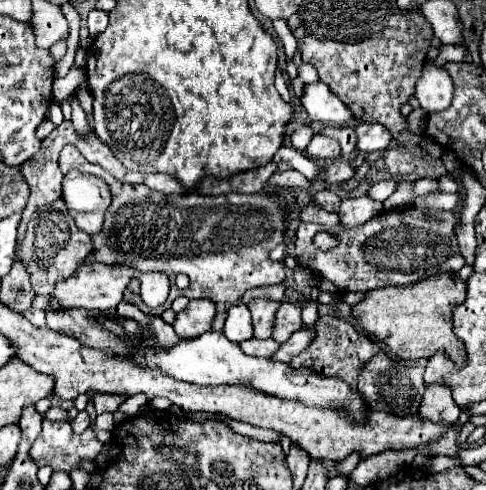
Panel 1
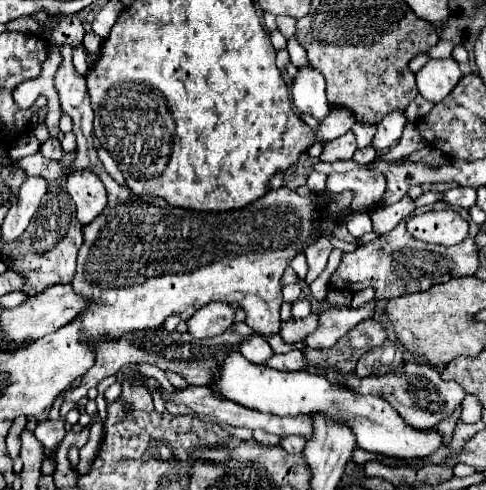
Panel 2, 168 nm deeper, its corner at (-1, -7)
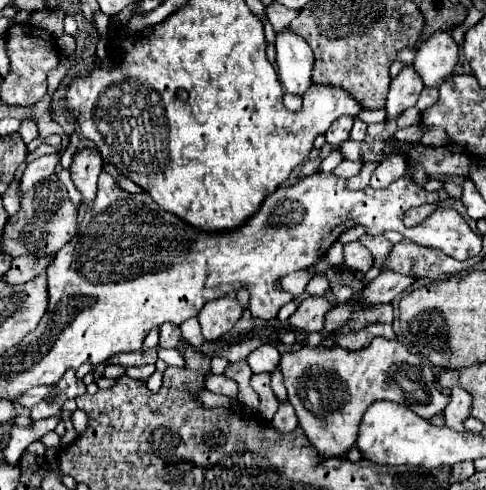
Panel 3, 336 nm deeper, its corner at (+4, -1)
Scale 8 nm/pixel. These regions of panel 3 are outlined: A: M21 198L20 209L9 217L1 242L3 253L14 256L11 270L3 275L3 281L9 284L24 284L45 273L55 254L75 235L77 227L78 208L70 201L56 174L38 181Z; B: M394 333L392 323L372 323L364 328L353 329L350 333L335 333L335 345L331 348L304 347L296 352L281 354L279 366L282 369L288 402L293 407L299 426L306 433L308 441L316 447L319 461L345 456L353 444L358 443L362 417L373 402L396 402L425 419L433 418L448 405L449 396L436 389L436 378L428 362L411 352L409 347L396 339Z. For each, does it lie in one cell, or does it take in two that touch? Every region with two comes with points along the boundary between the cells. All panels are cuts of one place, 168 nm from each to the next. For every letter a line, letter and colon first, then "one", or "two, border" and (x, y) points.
A: two, border (54, 255), (28, 253), (14, 256)
B: two, border (395, 339), (377, 336), (368, 345), (359, 349), (346, 349), (335, 345)

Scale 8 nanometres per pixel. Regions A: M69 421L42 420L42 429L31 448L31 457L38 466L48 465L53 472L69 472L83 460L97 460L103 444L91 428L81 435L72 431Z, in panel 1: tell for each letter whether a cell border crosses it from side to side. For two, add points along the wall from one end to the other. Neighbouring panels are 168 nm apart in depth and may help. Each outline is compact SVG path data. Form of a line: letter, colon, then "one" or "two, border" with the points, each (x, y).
A: one

